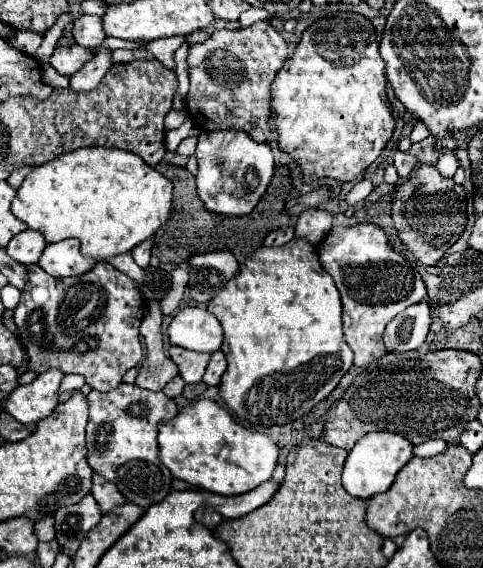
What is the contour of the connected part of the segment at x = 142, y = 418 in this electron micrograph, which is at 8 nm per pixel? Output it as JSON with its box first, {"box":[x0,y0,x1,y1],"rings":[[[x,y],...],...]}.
{"box":[86,383,178,509],"rings":[[[120,383],[120,387],[108,393],[90,391],[86,399],[90,411],[90,419],[86,425],[90,467],[106,481],[114,483],[128,501],[144,509],[152,503],[162,501],[172,491],[172,475],[168,467],[164,467],[158,459],[156,433],[162,421],[168,421],[178,415],[176,401],[166,397],[164,393],[142,389],[136,383]]]}

